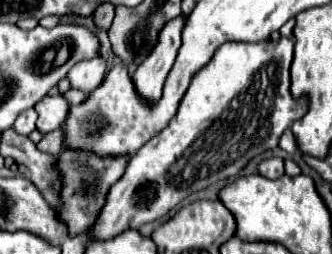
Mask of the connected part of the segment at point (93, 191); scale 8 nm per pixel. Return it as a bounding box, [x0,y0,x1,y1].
[58,150,128,236]

